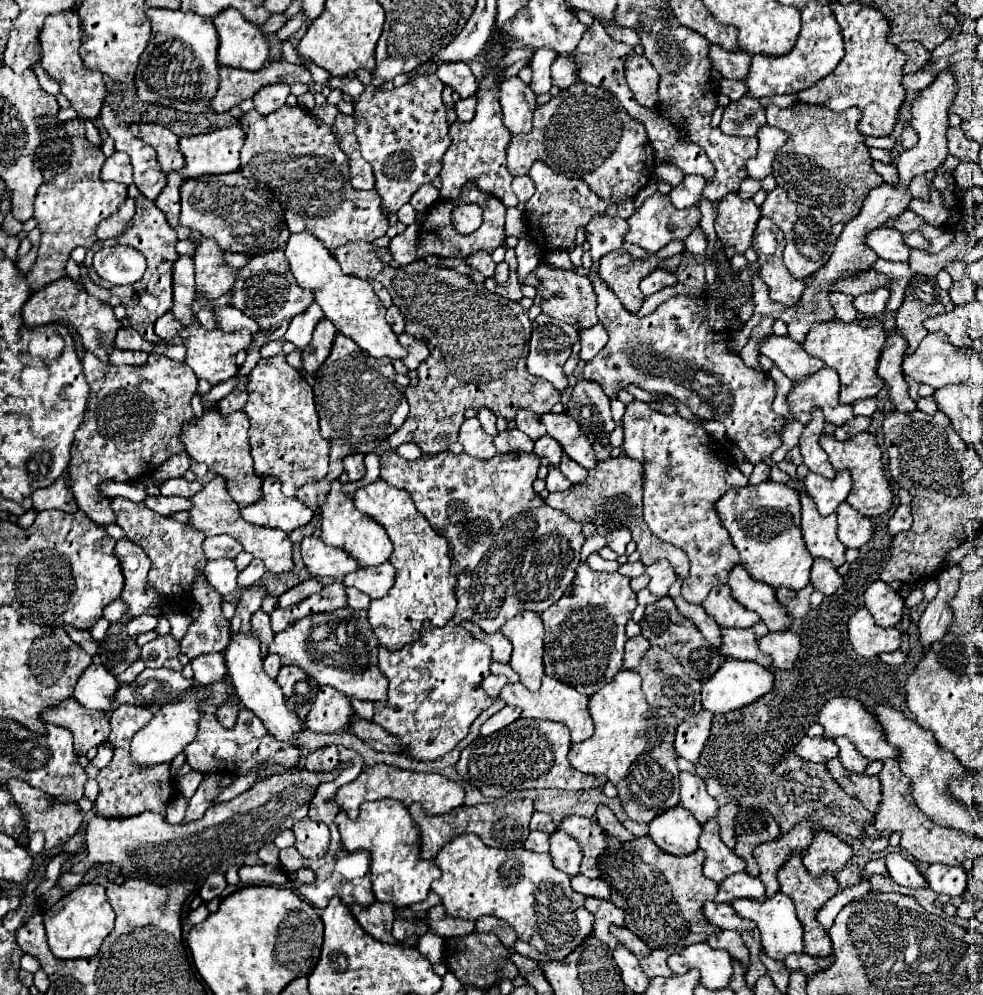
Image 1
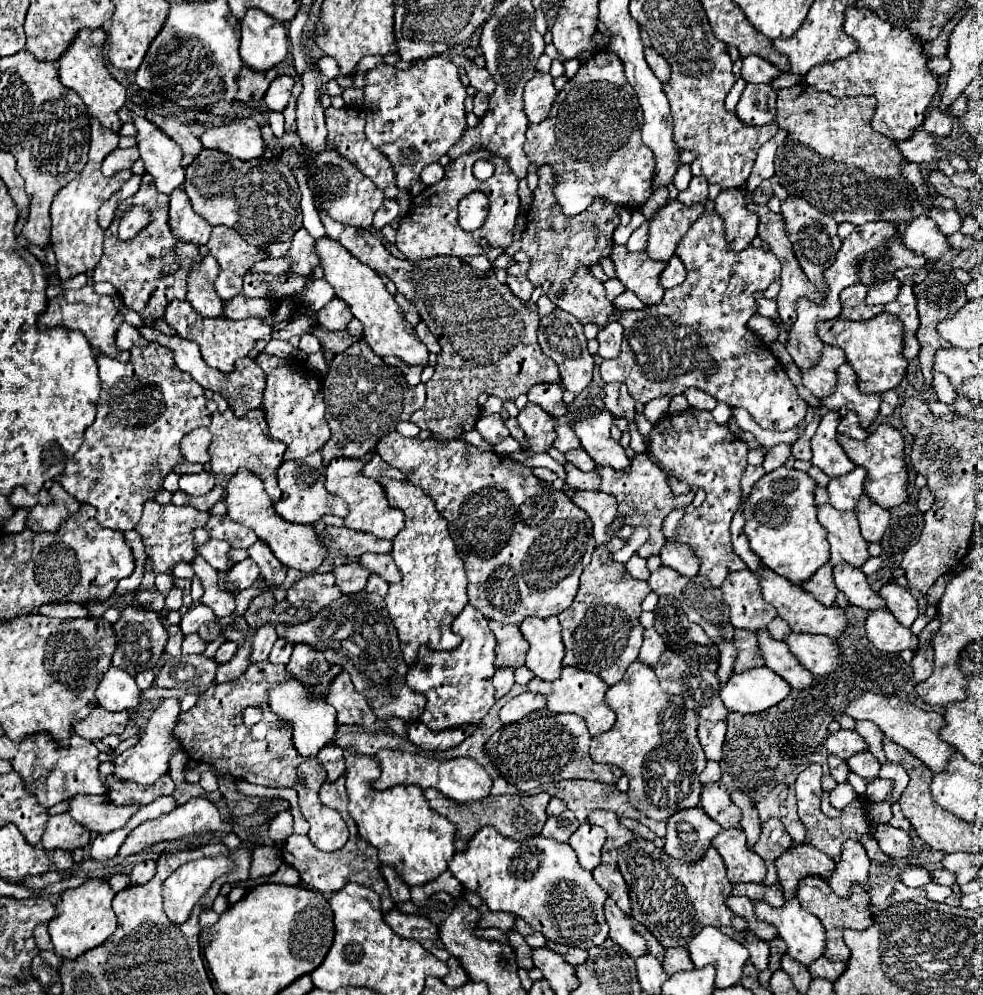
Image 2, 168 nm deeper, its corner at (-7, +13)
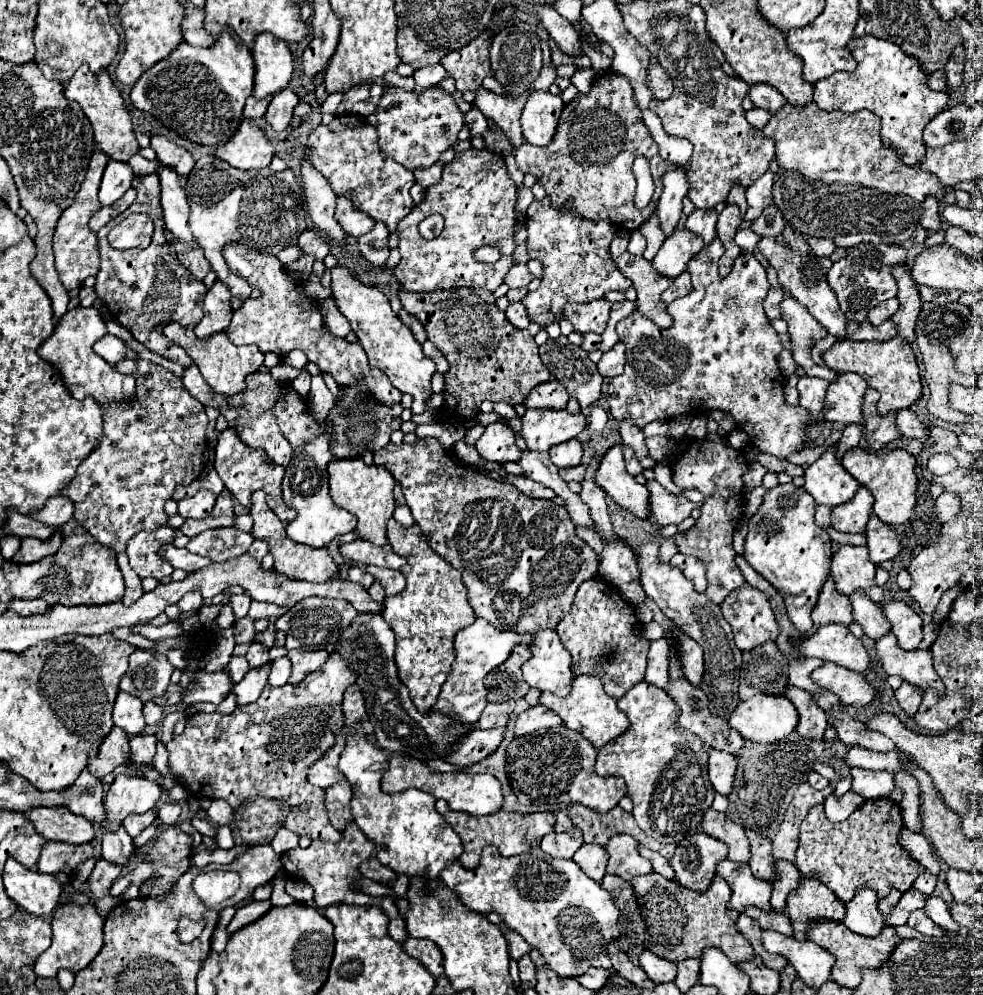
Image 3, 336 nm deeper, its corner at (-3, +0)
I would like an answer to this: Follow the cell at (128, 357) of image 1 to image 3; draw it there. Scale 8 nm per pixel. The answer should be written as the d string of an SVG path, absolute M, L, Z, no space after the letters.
M107 333L103 339L99 339L95 345L93 345L93 351L97 355L101 355L109 365L117 365L119 361L123 359L137 359L135 351L129 349L119 337Z

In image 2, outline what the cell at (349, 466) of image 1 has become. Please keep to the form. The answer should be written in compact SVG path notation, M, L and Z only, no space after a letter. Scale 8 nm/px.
M375 452L373 458L363 466L363 474L365 474L365 476L371 476L371 478L375 478L375 480L379 480L379 478L383 478L383 476L387 476L387 478L397 478L397 480L405 480L405 476L403 476L399 470L393 472L391 466L389 466L387 462L383 462L377 452Z

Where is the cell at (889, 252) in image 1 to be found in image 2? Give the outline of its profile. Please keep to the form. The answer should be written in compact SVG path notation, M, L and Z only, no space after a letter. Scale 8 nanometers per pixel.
M925 214L911 220L911 224L901 234L901 240L903 246L907 246L913 252L925 254L927 260L937 260L951 248L945 236L939 232L937 224Z

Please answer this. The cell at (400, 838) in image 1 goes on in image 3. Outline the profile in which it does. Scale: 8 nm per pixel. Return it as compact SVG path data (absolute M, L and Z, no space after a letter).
M359 723L355 725L355 731L351 735L345 737L347 745L345 751L339 759L339 769L345 773L347 781L353 787L353 799L351 799L351 811L353 811L353 819L359 825L359 829L375 843L375 851L377 851L377 859L393 869L397 875L425 875L427 879L437 879L439 873L443 871L443 867L447 867L449 861L459 859L459 855L463 853L463 843L459 839L459 835L453 831L453 827L435 811L435 797L431 793L419 791L419 789L407 789L403 793L393 793L387 795L381 791L381 777L387 771L387 755L381 747L373 745L369 741L369 735L363 735L363 731L359 731Z

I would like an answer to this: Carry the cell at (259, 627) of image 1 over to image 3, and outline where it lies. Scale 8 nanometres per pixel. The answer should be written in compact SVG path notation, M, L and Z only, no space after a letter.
M263 665L259 669L251 669L241 683L233 687L233 693L237 697L237 705L249 705L255 699L259 699L263 687L267 685L267 675L269 675L269 665Z

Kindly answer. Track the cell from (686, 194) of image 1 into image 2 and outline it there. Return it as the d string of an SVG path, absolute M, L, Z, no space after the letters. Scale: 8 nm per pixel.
M693 176L693 180L689 182L689 188L679 192L677 200L691 206L695 202L705 202L707 198L707 180L703 176Z

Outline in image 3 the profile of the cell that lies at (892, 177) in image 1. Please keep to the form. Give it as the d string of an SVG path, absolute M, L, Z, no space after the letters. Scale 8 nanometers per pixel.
M927 197L923 203L923 217L921 227L927 231L939 231L941 229L941 215L939 215L939 201L935 197Z

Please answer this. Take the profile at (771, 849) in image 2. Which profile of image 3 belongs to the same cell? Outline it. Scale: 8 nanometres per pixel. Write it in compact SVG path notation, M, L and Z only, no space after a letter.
M779 861L777 869L779 869L779 879L775 883L771 883L773 885L771 907L773 907L773 911L785 911L785 907L787 907L787 895L791 891L795 891L795 887L799 887L801 873L789 861Z

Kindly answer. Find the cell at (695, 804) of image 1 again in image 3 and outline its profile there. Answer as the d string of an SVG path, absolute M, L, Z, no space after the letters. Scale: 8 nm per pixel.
M715 809L707 811L701 823L703 831L711 835L713 839L723 841L729 847L729 859L737 863L749 863L751 851L749 851L749 839L745 835L745 829L725 817L725 813L717 813Z

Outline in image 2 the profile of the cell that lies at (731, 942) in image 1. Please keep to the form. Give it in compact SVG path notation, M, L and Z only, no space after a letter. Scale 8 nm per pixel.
M749 930L743 932L743 938L745 938L745 946L749 950L749 962L761 972L767 968L769 964L769 946L767 942L755 938L755 934L751 934Z

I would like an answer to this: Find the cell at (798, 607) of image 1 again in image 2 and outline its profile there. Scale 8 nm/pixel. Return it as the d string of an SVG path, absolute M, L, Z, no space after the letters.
M825 564L819 572L815 572L809 580L801 582L803 590L811 592L815 596L817 602L821 602L823 606L833 606L835 604L835 594L837 594L837 586L833 582L831 576L831 566Z

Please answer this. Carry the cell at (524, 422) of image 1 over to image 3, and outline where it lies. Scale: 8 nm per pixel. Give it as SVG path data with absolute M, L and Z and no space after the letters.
M549 379L547 383L539 383L539 387L533 387L531 393L525 399L525 407L533 409L563 409L569 401L567 389L557 381L557 379Z

